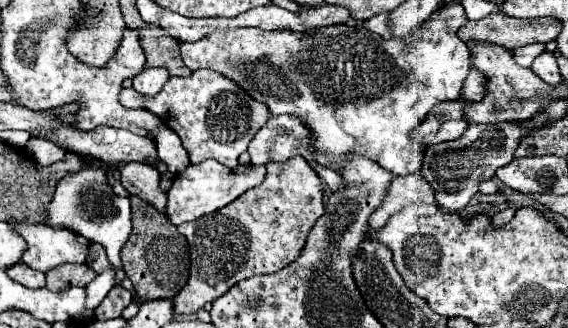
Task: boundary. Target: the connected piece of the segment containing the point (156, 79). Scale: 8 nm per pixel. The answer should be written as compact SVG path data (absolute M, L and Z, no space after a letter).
M150 68L140 72L132 82L132 88L142 96L154 96L162 90L162 86L168 80L168 72L164 68Z

